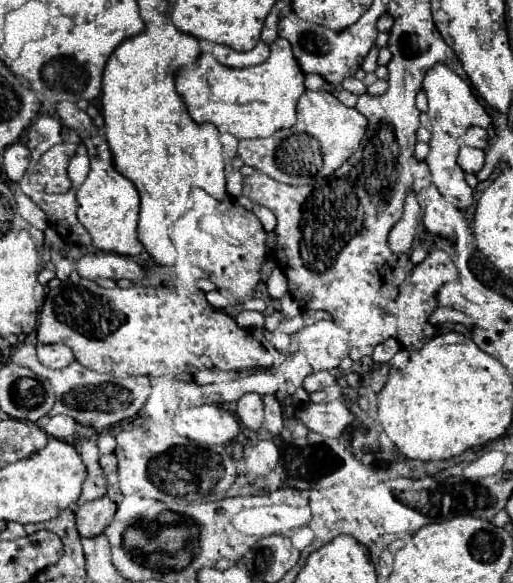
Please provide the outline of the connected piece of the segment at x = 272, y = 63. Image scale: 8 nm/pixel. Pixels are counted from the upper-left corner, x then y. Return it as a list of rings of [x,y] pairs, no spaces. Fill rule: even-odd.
[[[275,38],[265,62],[249,68],[227,68],[211,52],[199,52],[191,70],[175,72],[175,88],[181,96],[189,118],[197,124],[213,124],[219,132],[231,132],[239,140],[265,138],[279,128],[295,122],[295,110],[303,92],[303,74],[293,60],[287,40]]]

